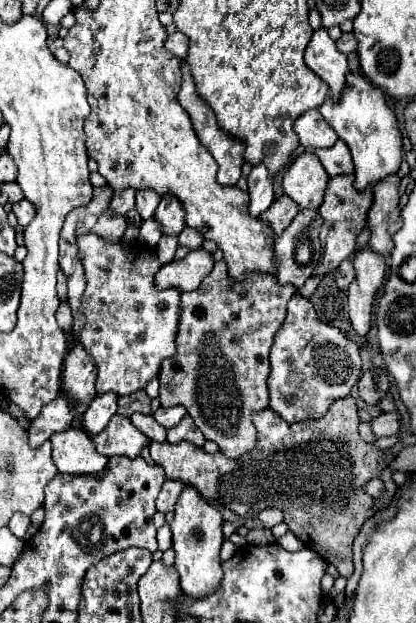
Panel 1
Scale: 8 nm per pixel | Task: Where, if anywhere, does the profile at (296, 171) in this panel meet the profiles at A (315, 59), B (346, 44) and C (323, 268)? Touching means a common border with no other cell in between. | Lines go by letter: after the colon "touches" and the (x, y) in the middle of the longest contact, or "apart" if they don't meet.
A: apart
B: apart
C: touches (325, 193)

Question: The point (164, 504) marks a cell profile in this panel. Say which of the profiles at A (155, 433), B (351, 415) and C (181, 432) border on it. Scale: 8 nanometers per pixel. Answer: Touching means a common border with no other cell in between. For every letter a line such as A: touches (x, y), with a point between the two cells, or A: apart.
A: apart
B: touches (176, 480)
C: apart

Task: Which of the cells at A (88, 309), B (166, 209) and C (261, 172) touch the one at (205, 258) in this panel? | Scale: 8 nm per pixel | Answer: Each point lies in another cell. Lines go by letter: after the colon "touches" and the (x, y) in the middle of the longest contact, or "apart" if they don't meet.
A: touches (168, 286)
B: apart
C: apart

